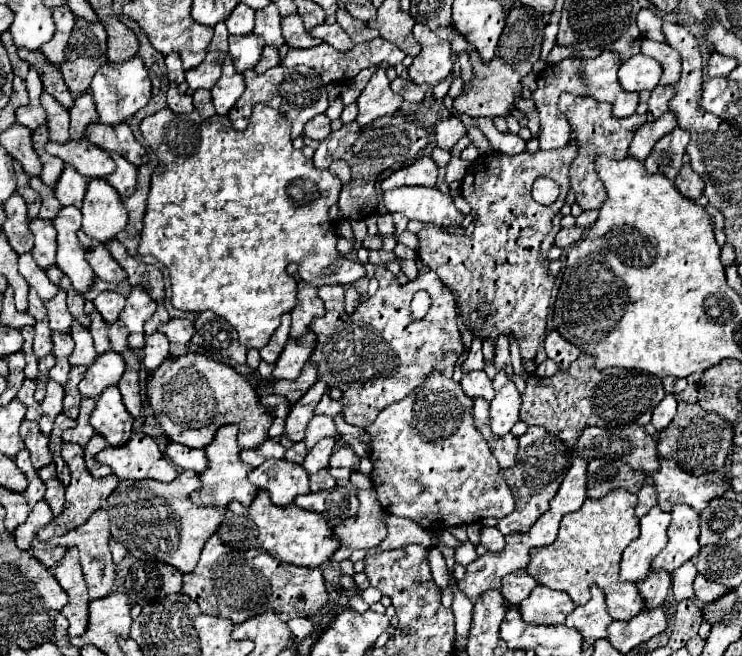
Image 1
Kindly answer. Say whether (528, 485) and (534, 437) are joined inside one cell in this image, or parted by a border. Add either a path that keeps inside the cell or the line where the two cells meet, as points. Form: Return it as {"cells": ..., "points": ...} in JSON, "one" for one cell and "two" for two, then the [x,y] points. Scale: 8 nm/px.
{"cells":"one","points":[[536,481],[540,449]]}

